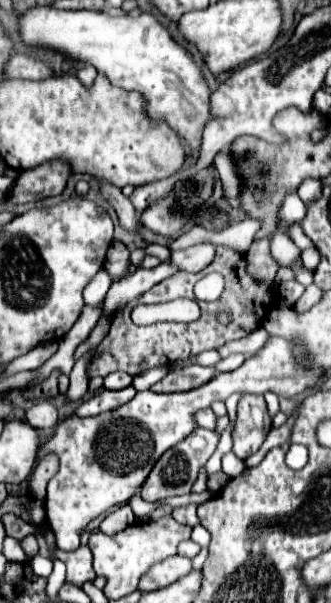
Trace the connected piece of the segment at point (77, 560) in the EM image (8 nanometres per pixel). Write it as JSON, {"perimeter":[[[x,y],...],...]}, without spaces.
{"perimeter":[[[81,545],[80,549],[76,549],[72,553],[64,553],[60,549],[54,549],[54,551],[50,551],[50,555],[58,557],[60,561],[66,563],[66,567],[68,567],[68,583],[72,583],[76,587],[82,587],[86,581],[92,581],[96,577],[92,565],[92,551],[87,545]]]}

